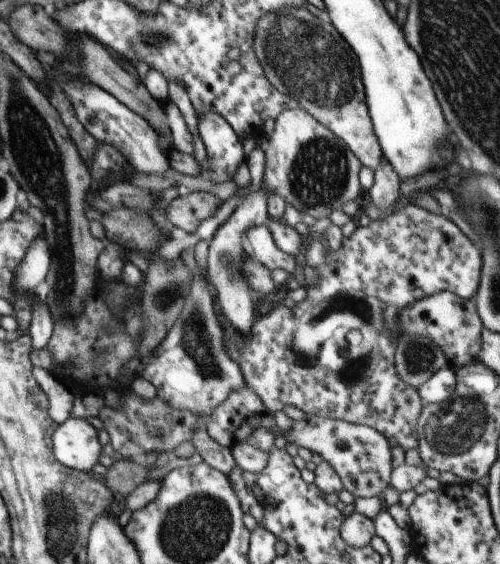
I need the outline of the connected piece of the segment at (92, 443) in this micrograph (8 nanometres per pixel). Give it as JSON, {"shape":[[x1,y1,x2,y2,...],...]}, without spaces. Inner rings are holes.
{"shape":[[69,418,52,435,54,456,67,467,92,473,104,446,103,433,87,418]]}

